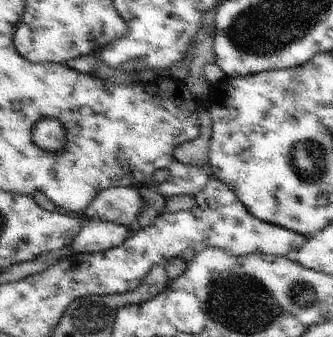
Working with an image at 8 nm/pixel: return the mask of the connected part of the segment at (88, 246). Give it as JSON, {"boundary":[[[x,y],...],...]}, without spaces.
{"boundary":[[[88,219],[79,238],[75,240],[73,249],[75,253],[108,252],[123,245],[130,236],[131,230],[128,225]]]}

